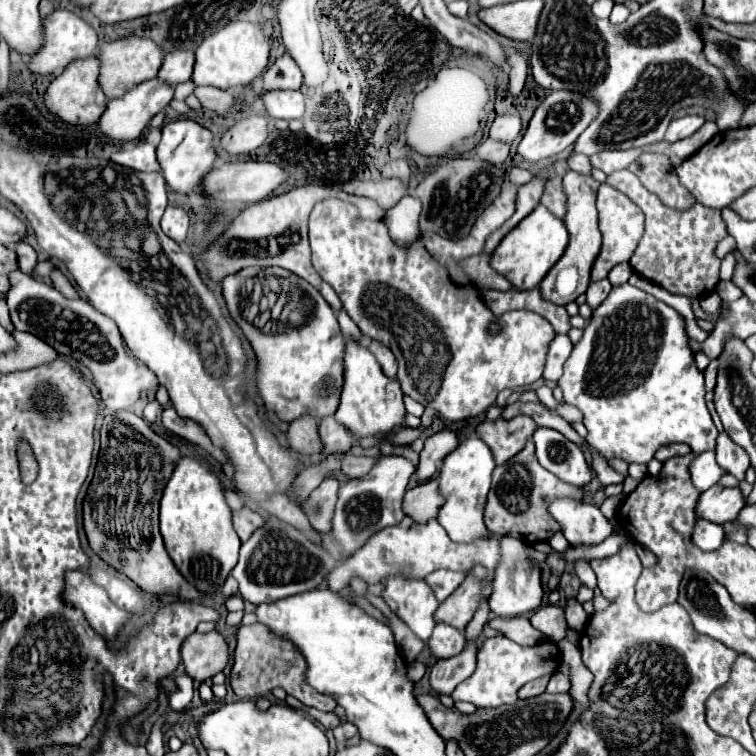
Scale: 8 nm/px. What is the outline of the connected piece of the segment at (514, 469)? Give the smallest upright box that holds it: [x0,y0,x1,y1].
[484,439,584,543]

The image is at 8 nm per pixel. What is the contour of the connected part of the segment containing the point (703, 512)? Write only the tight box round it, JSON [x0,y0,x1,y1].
[696,485,742,525]

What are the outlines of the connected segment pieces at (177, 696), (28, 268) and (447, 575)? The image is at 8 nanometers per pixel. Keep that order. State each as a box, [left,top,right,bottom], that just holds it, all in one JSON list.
[[168,675,192,711],[14,243,38,277],[424,569,464,601]]

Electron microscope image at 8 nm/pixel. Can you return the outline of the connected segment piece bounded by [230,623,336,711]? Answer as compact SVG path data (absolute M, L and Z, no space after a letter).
M254 623L246 627L242 625L238 627L236 637L238 645L236 645L236 661L230 673L230 685L238 697L258 699L268 695L274 687L282 687L288 695L296 697L308 707L320 711L334 711L336 699L332 699L332 695L312 691L308 683L304 683L304 671L306 671L304 657L300 655L300 651L296 651L296 647L292 647L292 643L288 643L288 639L274 635L264 623Z

